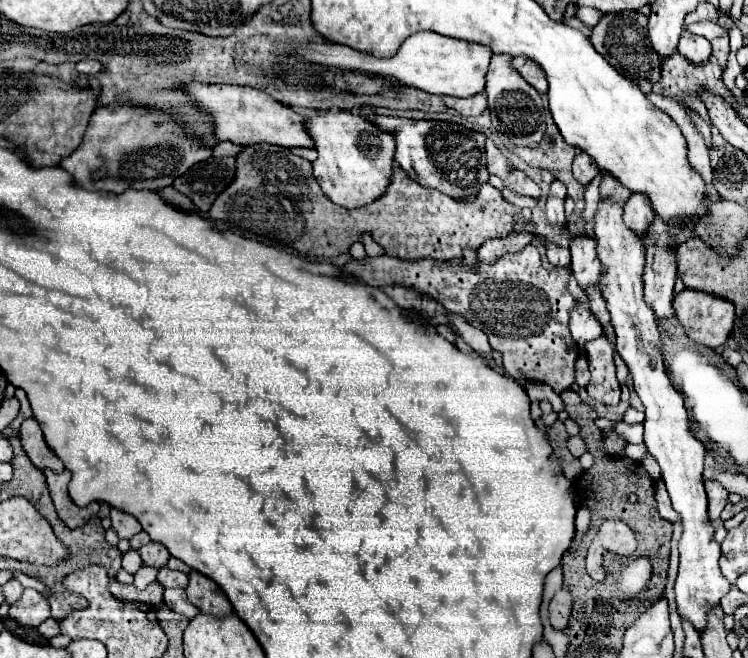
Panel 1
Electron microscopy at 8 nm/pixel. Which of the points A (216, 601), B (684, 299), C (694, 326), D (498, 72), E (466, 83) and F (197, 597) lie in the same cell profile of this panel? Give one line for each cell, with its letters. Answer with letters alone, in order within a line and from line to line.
A F
B C
D
E

